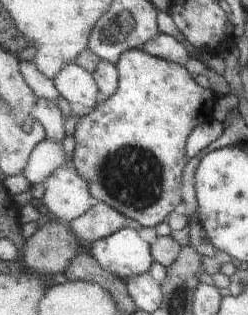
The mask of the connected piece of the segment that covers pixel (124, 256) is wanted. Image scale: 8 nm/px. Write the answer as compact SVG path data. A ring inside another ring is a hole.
M125 228L99 240L89 252L107 271L126 280L150 272L156 261L152 245L139 235L137 228Z

